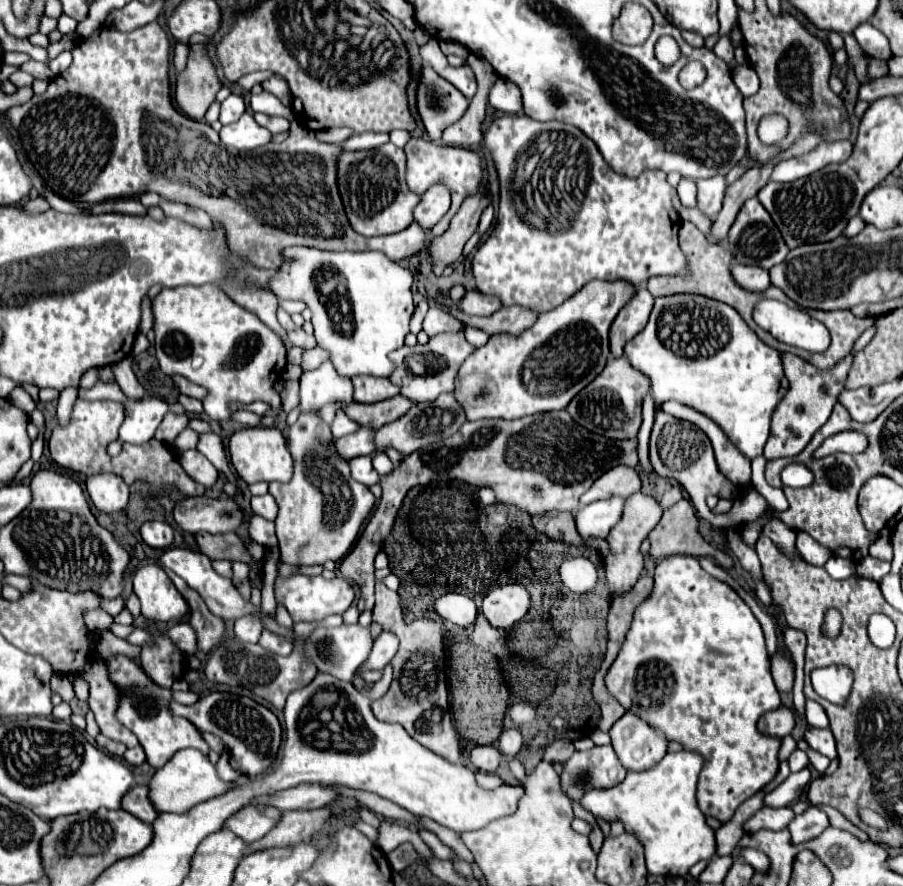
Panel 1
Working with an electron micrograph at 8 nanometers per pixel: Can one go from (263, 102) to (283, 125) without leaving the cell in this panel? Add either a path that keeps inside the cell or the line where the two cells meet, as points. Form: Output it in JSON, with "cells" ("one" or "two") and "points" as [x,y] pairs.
{"cells":"two","points":[[253,113],[262,113],[270,116],[283,116],[284,118],[287,118],[289,121],[292,122]]}

